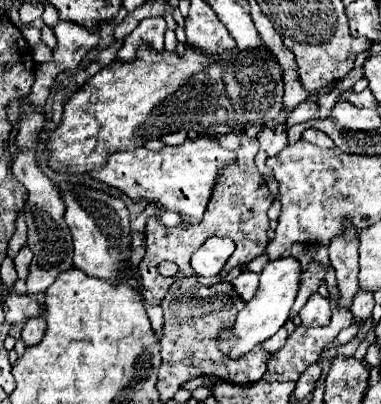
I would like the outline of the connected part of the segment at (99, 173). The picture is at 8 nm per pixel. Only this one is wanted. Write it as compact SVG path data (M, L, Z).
M201 136L197 140L185 140L179 146L163 146L159 152L147 148L135 148L133 152L115 152L107 158L107 164L93 170L93 180L121 190L133 202L147 202L165 210L177 212L183 222L197 224L209 204L211 190L219 176L219 170L235 160L235 154L221 148L213 136Z

